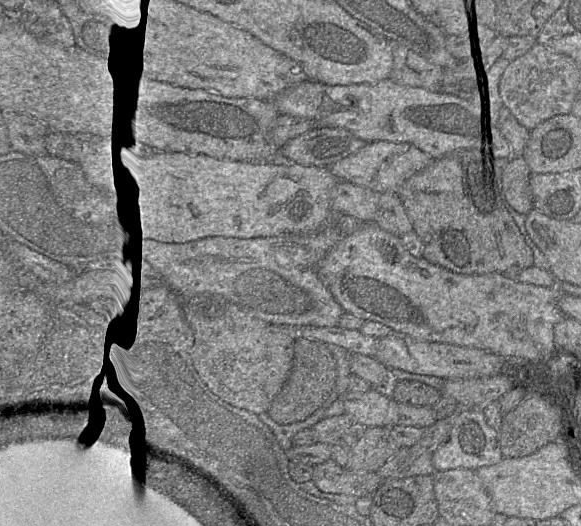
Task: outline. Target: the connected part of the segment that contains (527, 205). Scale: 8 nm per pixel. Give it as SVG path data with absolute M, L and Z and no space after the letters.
M523 156L509 161L503 174L506 201L522 215L527 215L534 208L529 185L530 176L531 171Z

